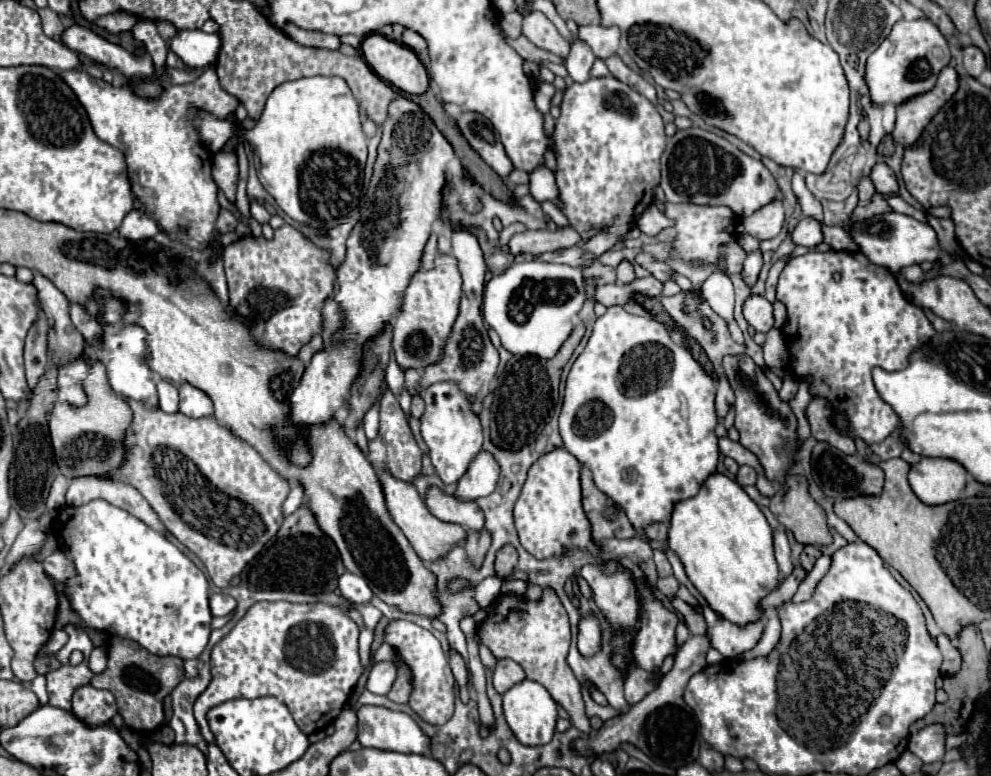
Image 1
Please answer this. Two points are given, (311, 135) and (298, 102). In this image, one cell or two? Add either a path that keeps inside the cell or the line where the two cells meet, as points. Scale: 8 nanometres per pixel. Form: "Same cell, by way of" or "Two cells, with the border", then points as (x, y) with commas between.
Same cell, by way of (307, 119)

